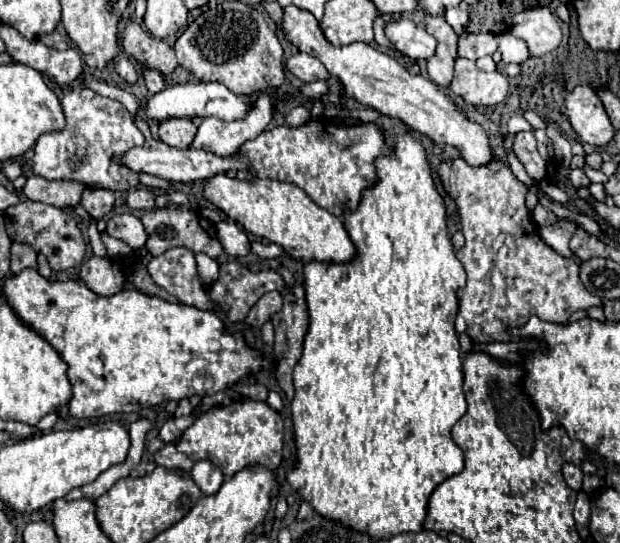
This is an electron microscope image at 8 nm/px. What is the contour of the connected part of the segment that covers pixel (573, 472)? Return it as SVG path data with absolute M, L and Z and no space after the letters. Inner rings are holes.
M565 464L565 466L563 466L563 476L565 476L565 482L569 484L569 488L573 488L573 490L579 490L579 488L581 488L583 472L581 472L579 466L575 466L575 464Z

